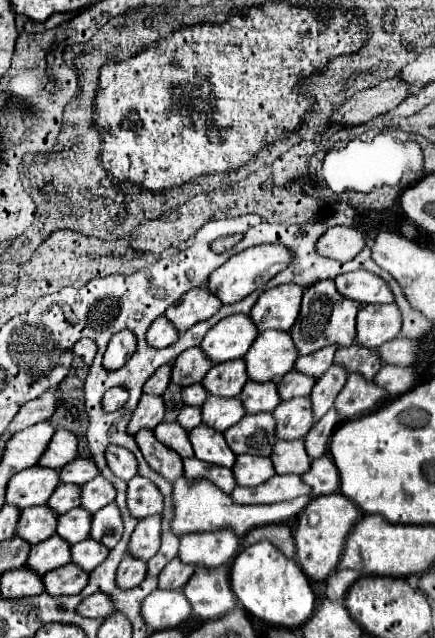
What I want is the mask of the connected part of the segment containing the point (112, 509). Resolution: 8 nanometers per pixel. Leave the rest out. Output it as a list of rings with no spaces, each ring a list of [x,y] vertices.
[[[113,502],[109,506],[101,508],[97,514],[93,514],[89,538],[103,544],[107,550],[111,550],[119,542],[121,532],[123,532],[123,522],[121,522],[119,510]]]

